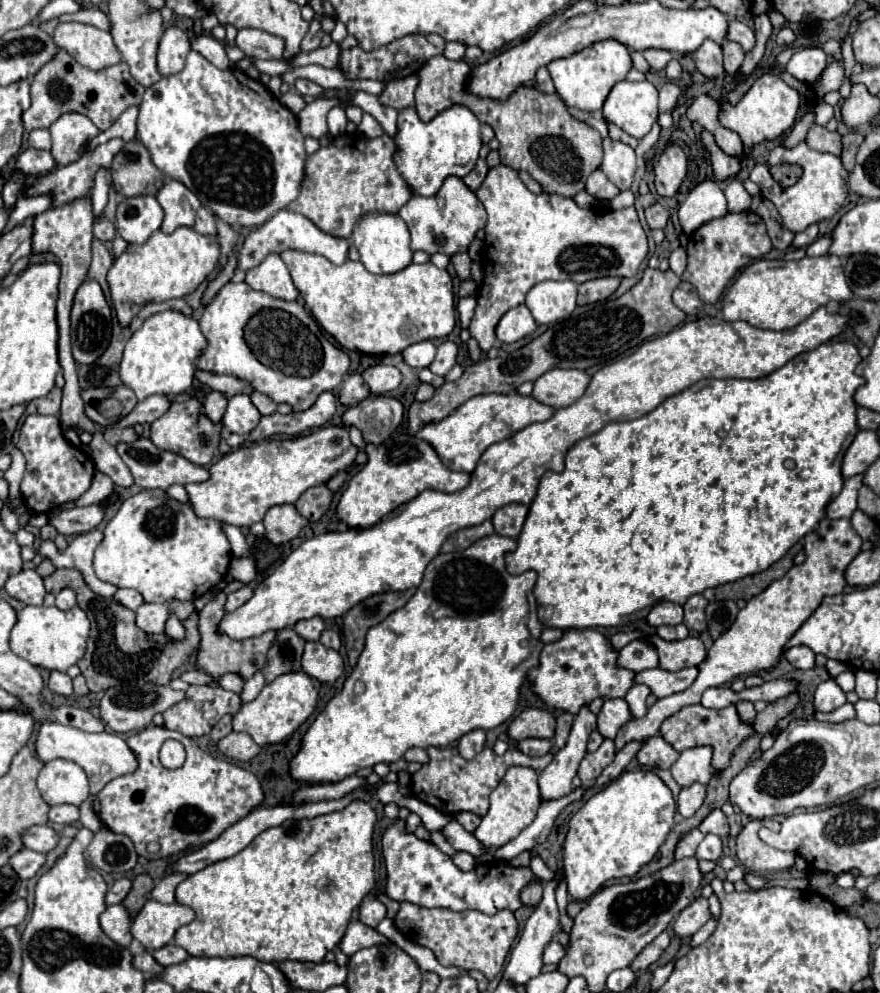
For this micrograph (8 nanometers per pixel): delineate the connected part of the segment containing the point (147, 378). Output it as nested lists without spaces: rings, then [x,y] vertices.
[[[159,312],[149,316],[139,330],[133,332],[125,344],[119,378],[125,386],[133,388],[139,402],[151,394],[177,396],[193,386],[197,358],[207,348],[207,340],[199,330],[195,318],[187,318],[181,312]]]

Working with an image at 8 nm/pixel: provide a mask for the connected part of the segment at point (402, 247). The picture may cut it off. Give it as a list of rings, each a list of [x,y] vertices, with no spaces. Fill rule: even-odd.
[[[369,212],[361,216],[361,220],[357,220],[353,228],[351,244],[359,250],[361,262],[371,274],[393,274],[411,264],[413,252],[409,248],[409,230],[407,224],[397,214]]]

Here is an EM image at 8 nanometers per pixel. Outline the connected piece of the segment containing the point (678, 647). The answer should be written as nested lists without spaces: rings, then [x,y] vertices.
[[[651,636],[651,642],[659,652],[659,662],[663,670],[677,672],[687,666],[697,666],[707,656],[703,642],[693,636],[677,642],[667,642],[667,640],[661,640],[659,636]]]

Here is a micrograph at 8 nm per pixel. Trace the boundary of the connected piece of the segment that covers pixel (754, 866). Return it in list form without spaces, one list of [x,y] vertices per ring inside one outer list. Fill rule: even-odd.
[[[773,818],[765,820],[751,820],[741,834],[737,836],[737,858],[741,864],[751,872],[765,872],[765,870],[787,870],[795,862],[793,852],[781,852],[771,846],[767,846],[759,836],[759,828],[779,828],[779,822]]]

